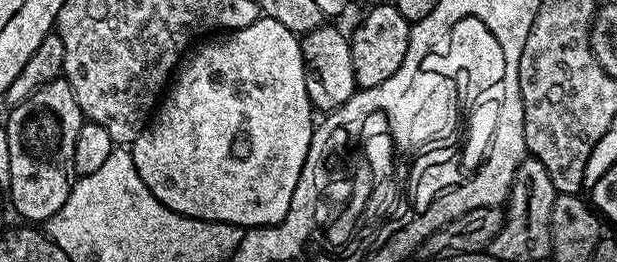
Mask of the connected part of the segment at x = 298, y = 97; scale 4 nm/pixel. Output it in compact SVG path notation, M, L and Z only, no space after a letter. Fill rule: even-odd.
M260 17L260 18L259 18L259 19L258 19L258 20L257 20L257 21L253 21L253 25L245 25L245 29L241 29L241 30L240 30L240 31L237 31L237 32L234 32L234 33L231 33L231 34L228 34L228 35L227 35L227 36L226 36L226 37L215 37L215 38L212 38L212 39L215 39L215 40L213 40L213 41L212 41L212 43L207 43L207 44L205 44L205 45L204 45L204 47L199 47L199 46L196 46L196 47L195 47L195 48L194 48L194 51L195 51L195 50L196 50L196 51L195 51L195 56L193 56L193 57L192 57L192 59L191 59L191 60L189 60L189 59L190 59L190 58L188 58L188 59L187 59L187 60L186 60L186 62L184 62L184 63L183 63L183 64L182 64L182 67L181 67L181 70L180 70L180 71L179 71L179 72L178 72L178 75L179 75L179 74L180 74L180 75L179 75L179 80L177 80L177 79L178 79L178 75L177 75L177 78L176 78L176 79L175 79L175 80L174 80L174 83L175 83L175 82L176 82L176 83L175 83L175 88L173 88L173 87L174 87L174 83L173 83L173 86L172 86L172 87L171 87L171 88L170 88L170 91L171 91L171 90L172 90L172 91L171 91L171 96L169 96L169 95L170 95L170 91L169 91L169 94L168 94L168 95L167 95L167 96L166 96L166 98L164 98L164 99L163 99L163 100L162 100L162 102L160 102L160 103L159 103L159 104L158 104L158 107L157 107L157 118L156 118L156 119L155 119L155 120L154 120L154 122L155 122L155 123L156 123L156 124L157 124L157 126L158 126L158 127L163 127L163 129L167 129L167 133L169 133L169 135L167 135L167 143L169 143L169 147L167 147L167 149L169 149L169 151L173 151L173 149L179 149L179 151L177 151L177 153L149 153L149 157L153 157L153 159L159 159L159 161L133 161L133 165L137 165L137 173L138 173L138 174L139 174L139 176L140 176L140 177L141 177L141 181L145 181L145 185L146 185L146 186L147 186L147 187L148 187L148 189L149 189L149 190L151 190L151 192L152 192L152 193L153 193L153 197L157 197L157 201L161 201L161 202L162 202L162 203L164 203L164 205L166 205L166 206L167 206L167 208L169 208L169 209L170 209L170 211L175 211L175 212L177 212L177 213L178 213L178 215L187 215L187 216L188 216L188 217L189 217L189 218L191 218L191 219L209 219L209 220L211 220L211 222L212 222L212 223L231 223L231 224L232 224L232 225L234 225L234 226L235 226L235 227L242 227L242 228L244 228L244 229L254 229L254 228L257 228L257 227L274 227L274 226L275 226L275 224L276 224L276 222L277 222L277 217L281 217L281 216L283 216L283 215L284 215L284 214L285 214L285 213L289 213L289 205L290 205L290 204L291 204L291 202L292 202L292 201L293 201L293 189L297 189L297 181L298 181L298 180L299 180L299 178L300 178L300 177L301 177L301 169L302 169L302 168L303 168L303 166L304 166L304 165L305 165L305 157L306 157L306 156L307 156L307 154L308 154L308 153L309 153L309 145L310 145L310 144L311 144L311 133L312 133L312 130L313 130L313 122L312 122L312 123L311 123L311 113L312 113L312 114L313 114L313 106L312 106L312 103L311 103L311 101L310 101L310 97L309 97L309 93L307 93L307 92L306 92L306 85L305 85L305 71L306 71L306 66L305 66L305 65L304 65L304 64L303 64L303 61L302 61L302 49L301 49L301 47L300 47L300 44L301 44L301 43L300 43L300 40L299 40L299 39L298 39L298 38L297 38L297 35L296 35L296 34L295 34L295 33L293 33L293 32L291 32L291 31L290 31L290 30L289 30L289 29L287 29L287 28L286 28L286 27L284 27L284 25L281 25L281 23L280 23L280 22L278 22L278 21L275 21L275 20L273 20L273 19L269 19L269 18L266 18L266 17ZM207 61L215 61L215 65L211 65L211 67L217 67L217 71L227 71L227 73L229 73L229 71L231 71L231 73L235 73L235 119L233 119L233 121L227 121L227 123L223 123L223 127L221 127L221 121L219 121L219 123L217 123L217 121L209 121L209 119L207 119L207 117L205 117L205 119L201 119L201 117L197 117L197 115L195 115L195 111L193 111L193 107L189 107L189 103L187 103L187 97L191 97L191 99L193 99L193 87L195 87L195 89L197 89L197 85L201 85L201 83L203 83L203 89L215 89L215 83L213 83L213 85L211 85L211 83L205 83L205 81L207 81L207 75L201 75L201 71L205 71L205 69L209 69L209 67L207 67ZM193 119L201 119L201 123L197 123L197 127L193 127L193 125L191 125L191 121L193 121Z

